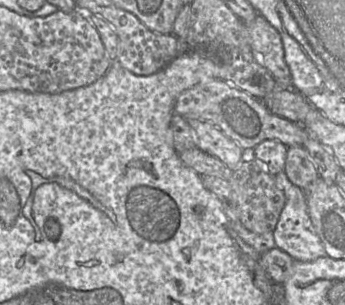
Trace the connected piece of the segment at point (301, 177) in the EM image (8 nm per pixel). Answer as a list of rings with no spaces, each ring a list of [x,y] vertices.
[[[304,146],[288,147],[284,173],[295,186],[307,189],[320,177]]]

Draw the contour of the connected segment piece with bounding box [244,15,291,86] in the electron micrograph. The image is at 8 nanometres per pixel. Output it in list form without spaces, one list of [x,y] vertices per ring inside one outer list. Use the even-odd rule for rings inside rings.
[[[260,15],[251,22],[244,23],[257,62],[271,72],[276,83],[291,86],[291,75],[284,59],[279,32]]]

